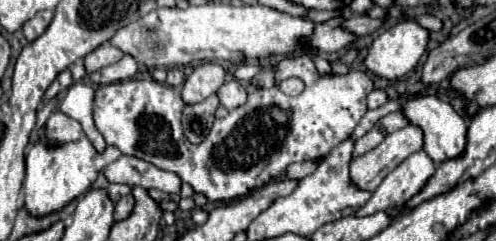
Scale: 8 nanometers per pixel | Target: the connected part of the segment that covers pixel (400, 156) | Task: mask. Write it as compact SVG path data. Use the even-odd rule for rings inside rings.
M405 126L389 134L377 148L351 160L349 178L359 190L373 192L381 180L397 168L409 154L423 148L423 132L415 126Z

